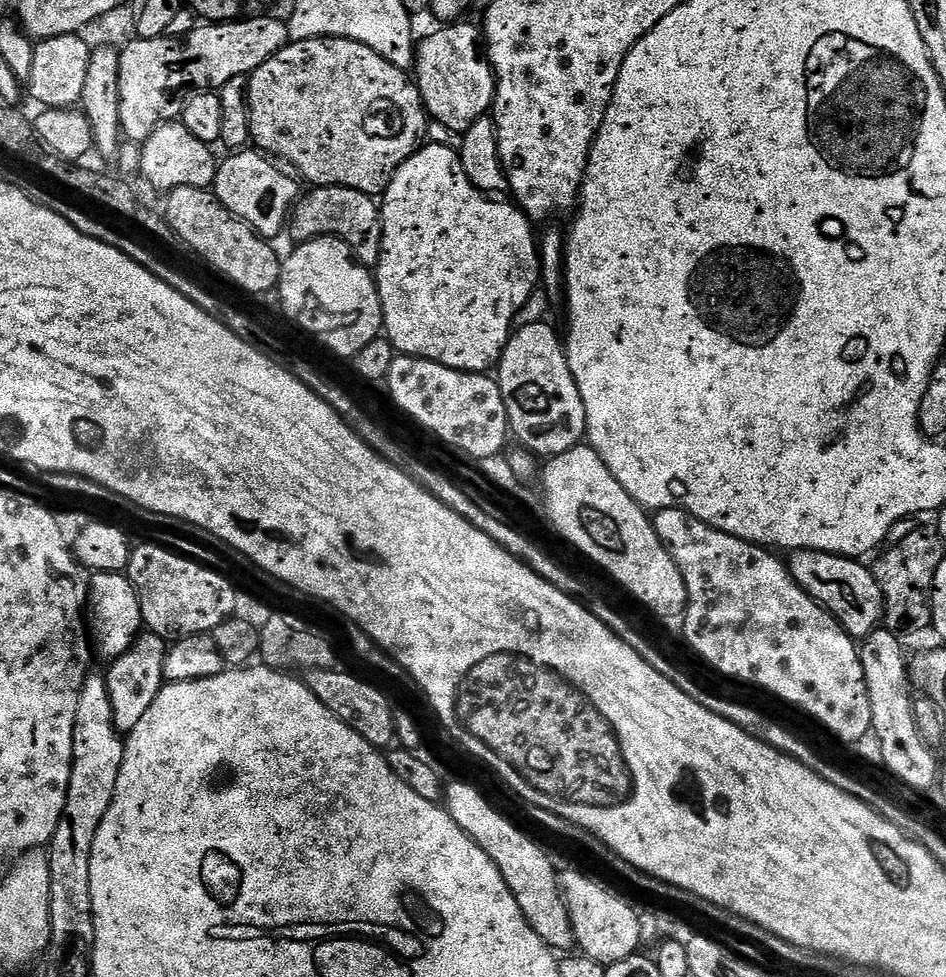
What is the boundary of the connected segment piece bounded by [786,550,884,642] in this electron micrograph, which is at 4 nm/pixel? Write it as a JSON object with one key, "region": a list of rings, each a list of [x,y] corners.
{"region":[[[795,550],[789,556],[792,557],[787,557],[786,563],[794,582],[835,616],[853,640],[863,642],[873,630],[881,627],[884,595],[876,581],[875,571],[869,565],[867,568],[859,559],[818,550]]]}

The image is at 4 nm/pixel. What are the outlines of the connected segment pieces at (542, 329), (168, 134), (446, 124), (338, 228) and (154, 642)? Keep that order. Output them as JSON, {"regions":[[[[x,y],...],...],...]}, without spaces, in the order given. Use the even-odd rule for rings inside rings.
{"regions":[[[[524,324],[508,337],[508,344],[500,356],[498,383],[502,398],[506,402],[506,414],[513,437],[521,440],[523,447],[537,457],[551,458],[566,454],[575,448],[586,436],[586,410],[582,406],[582,394],[570,374],[568,355],[564,352],[564,340],[548,324]]],[[[179,122],[163,124],[150,134],[148,140],[143,141],[140,149],[139,175],[152,188],[157,188],[161,194],[173,192],[175,188],[181,188],[189,184],[195,188],[211,189],[216,182],[216,170],[218,159],[213,149],[206,142],[198,142],[190,130]]],[[[452,22],[447,26],[440,26],[437,32],[432,32],[424,41],[415,45],[414,83],[420,91],[424,103],[424,110],[433,121],[436,120],[444,128],[456,134],[463,134],[475,120],[483,120],[493,111],[496,103],[496,71],[488,61],[486,41],[483,31],[472,24]]],[[[349,188],[311,189],[312,193],[301,195],[295,208],[290,213],[290,232],[293,241],[303,242],[317,240],[319,236],[336,236],[346,246],[350,246],[352,255],[365,268],[375,269],[380,261],[380,243],[382,242],[382,226],[380,225],[380,204],[375,199],[358,190]]],[[[144,630],[126,654],[107,665],[106,679],[110,706],[114,709],[114,726],[121,734],[127,734],[134,730],[134,726],[138,726],[138,722],[146,715],[146,709],[154,703],[154,698],[158,698],[164,688],[164,666],[169,647],[169,641],[165,637]]]]}

